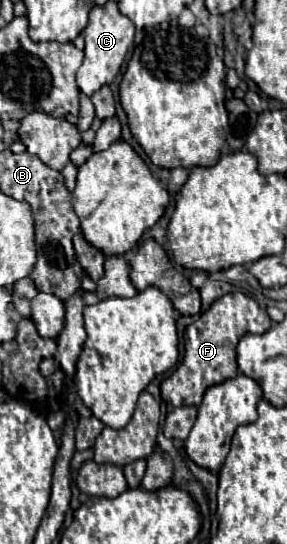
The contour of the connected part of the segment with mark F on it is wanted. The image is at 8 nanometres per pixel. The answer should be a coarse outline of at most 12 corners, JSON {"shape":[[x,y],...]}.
{"shape":[[245,293],[219,297],[185,330],[161,397],[201,405],[237,375],[235,349],[271,319]]}

